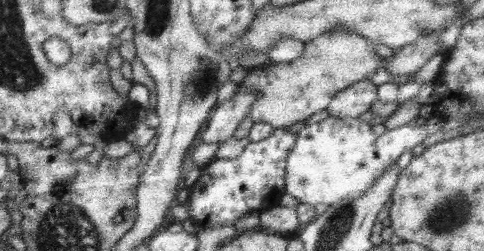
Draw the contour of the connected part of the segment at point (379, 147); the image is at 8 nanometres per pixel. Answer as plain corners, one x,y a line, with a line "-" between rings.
329,116
318,124
307,124
297,134
294,148
286,159
285,192
294,196
302,203
316,206
317,204
331,205
344,199
359,198
374,182
390,168
390,164
397,162
400,155
406,151
418,148
426,138
442,131
445,122
442,118
431,117
430,120
423,120
421,126
408,123
395,130
390,130
382,136
376,136
368,122
360,122
359,118
334,118

